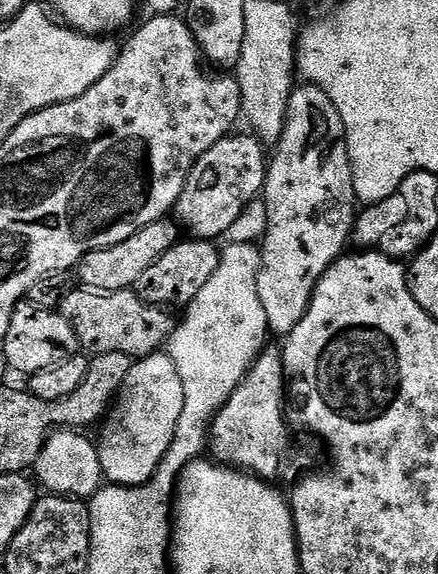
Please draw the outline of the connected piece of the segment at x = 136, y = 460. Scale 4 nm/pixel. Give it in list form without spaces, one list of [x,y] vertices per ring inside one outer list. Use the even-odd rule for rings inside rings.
[[[168,354],[148,355],[145,359],[133,362],[130,373],[126,373],[126,381],[120,387],[99,428],[100,439],[98,438],[96,452],[100,458],[104,479],[109,484],[118,487],[137,487],[150,481],[150,477],[154,477],[158,465],[166,457],[166,449],[170,449],[170,441],[174,441],[174,429],[178,425],[178,417],[182,417],[183,404],[182,377],[178,377],[178,369]]]

